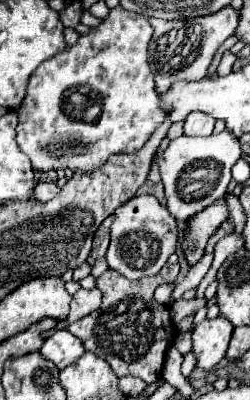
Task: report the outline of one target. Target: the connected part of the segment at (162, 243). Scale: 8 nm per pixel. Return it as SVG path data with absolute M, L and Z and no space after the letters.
M134 196L114 212L110 228L108 268L126 276L126 272L160 272L168 256L176 250L178 228L172 214L154 196Z

